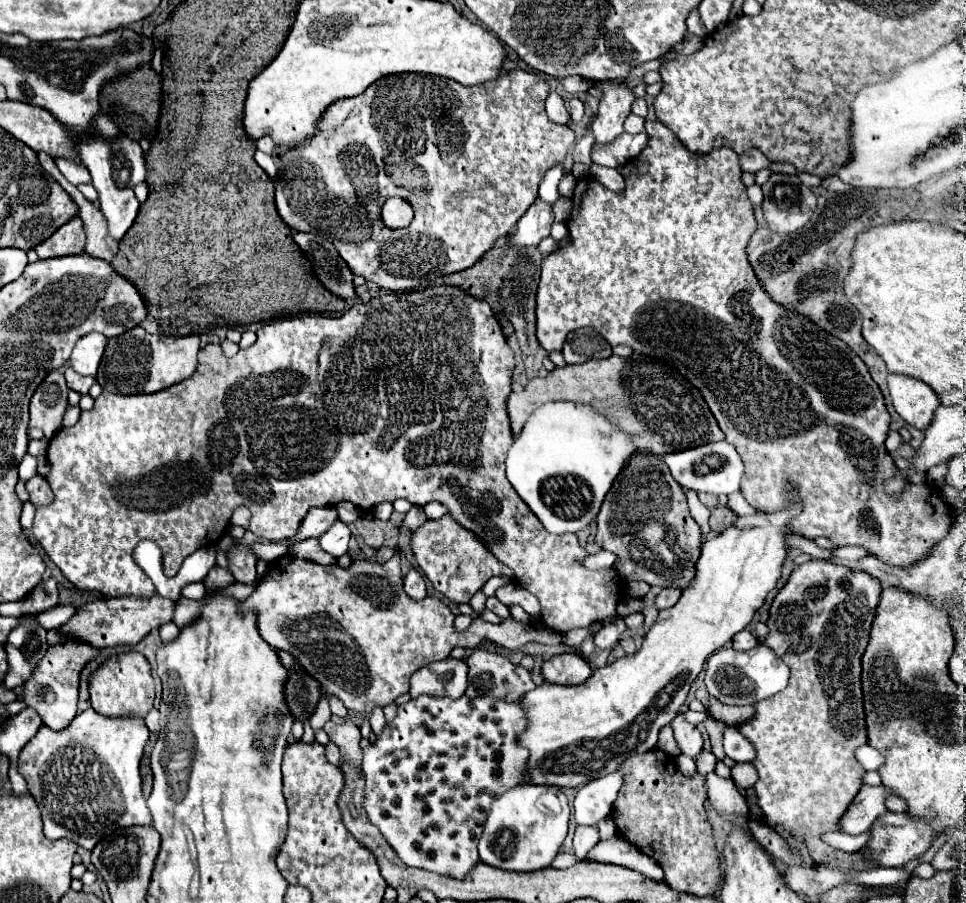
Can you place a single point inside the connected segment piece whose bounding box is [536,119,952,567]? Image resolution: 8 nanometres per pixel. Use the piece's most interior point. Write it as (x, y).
(663, 268)

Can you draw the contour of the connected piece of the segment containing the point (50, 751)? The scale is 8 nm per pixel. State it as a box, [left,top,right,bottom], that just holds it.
[18,707,152,851]

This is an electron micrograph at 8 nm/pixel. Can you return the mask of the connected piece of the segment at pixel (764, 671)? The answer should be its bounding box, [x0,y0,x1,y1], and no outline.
[704,645,788,705]

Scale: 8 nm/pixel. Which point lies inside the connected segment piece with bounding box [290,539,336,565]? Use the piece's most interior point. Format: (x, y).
(309, 549)

